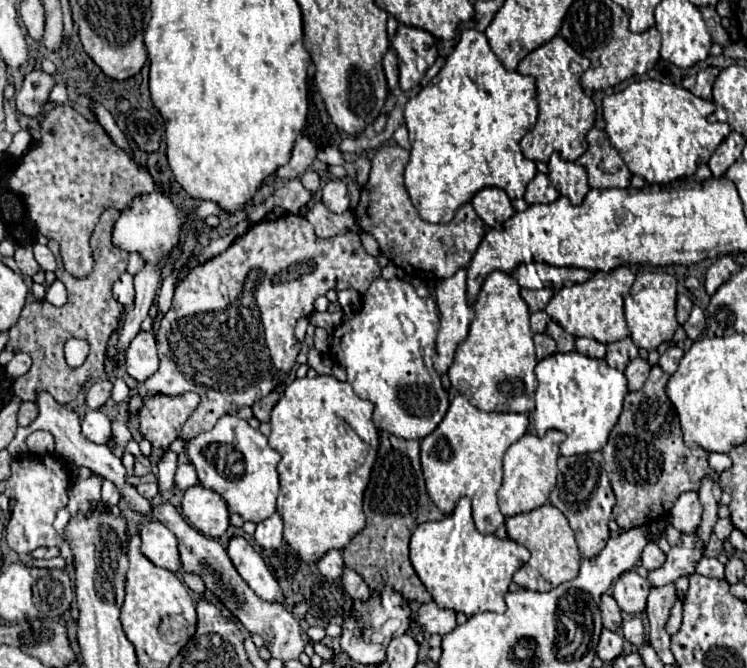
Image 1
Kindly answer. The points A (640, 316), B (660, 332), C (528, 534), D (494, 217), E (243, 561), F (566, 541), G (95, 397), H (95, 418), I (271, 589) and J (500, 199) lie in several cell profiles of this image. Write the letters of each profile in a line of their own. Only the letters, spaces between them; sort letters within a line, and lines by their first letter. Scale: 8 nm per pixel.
A B
C F
D J
E I
G
H

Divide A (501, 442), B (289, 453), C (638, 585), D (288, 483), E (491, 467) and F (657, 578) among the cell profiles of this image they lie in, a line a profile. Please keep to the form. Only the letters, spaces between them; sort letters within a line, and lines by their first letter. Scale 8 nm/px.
A E
B D
C
F

